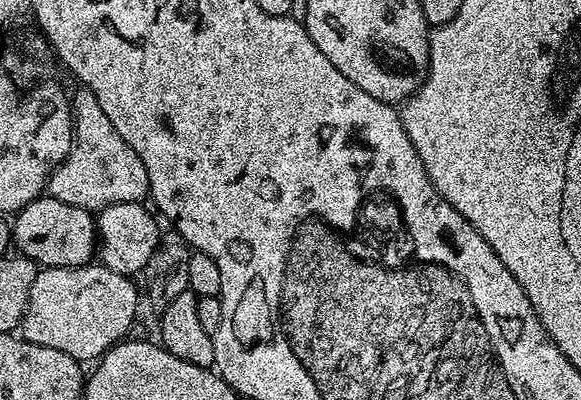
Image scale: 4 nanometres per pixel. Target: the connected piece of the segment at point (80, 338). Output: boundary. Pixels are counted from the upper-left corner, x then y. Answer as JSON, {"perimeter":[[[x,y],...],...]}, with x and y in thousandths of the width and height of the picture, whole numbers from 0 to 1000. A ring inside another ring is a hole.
{"perimeter":[[[176,658],[69,670],[50,728],[36,840],[71,868],[98,868],[127,903],[162,905],[224,835],[239,753],[243,763],[241,715],[225,703],[220,685],[184,673]]]}

